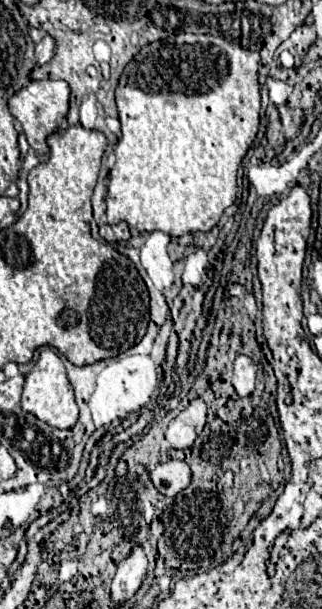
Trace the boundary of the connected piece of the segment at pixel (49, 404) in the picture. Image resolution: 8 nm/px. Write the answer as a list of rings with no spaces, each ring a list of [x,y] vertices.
[[[44,349],[34,369],[26,375],[26,383],[22,391],[22,409],[34,413],[40,421],[46,421],[56,429],[70,429],[78,421],[78,405],[74,401],[72,385],[66,377],[66,367],[52,349]]]

